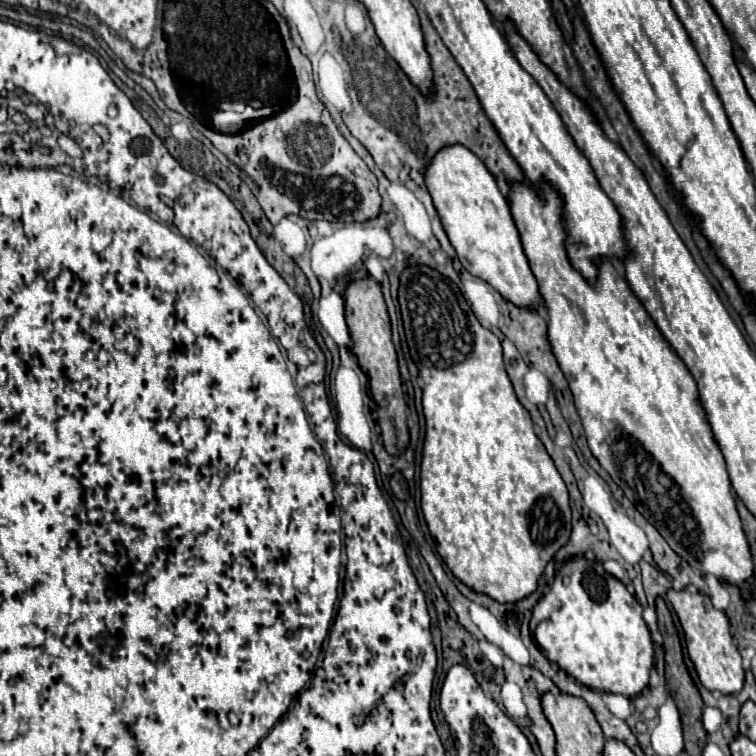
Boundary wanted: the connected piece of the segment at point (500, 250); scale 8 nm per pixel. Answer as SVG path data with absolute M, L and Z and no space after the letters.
M456 144L436 154L436 160L432 160L426 172L426 184L462 266L470 274L486 280L514 306L532 310L544 308L544 300L524 254L510 204L500 192L486 164L468 152L468 148Z

